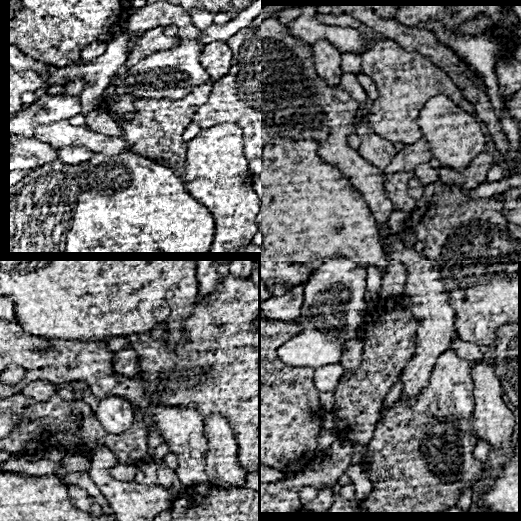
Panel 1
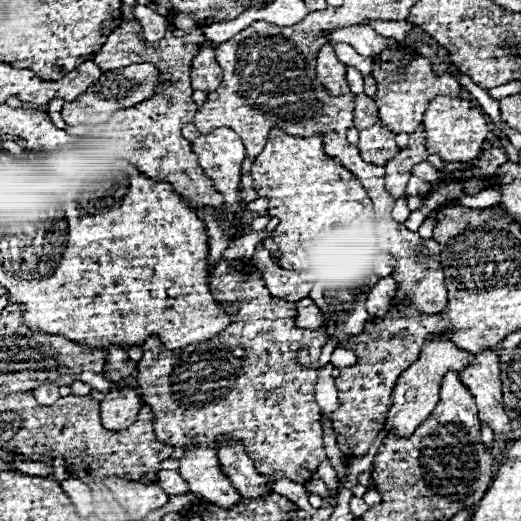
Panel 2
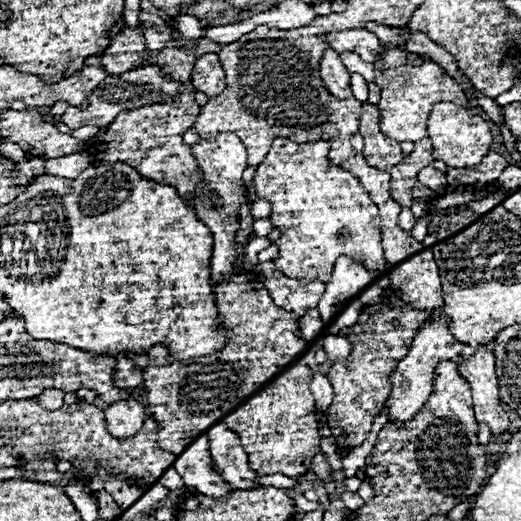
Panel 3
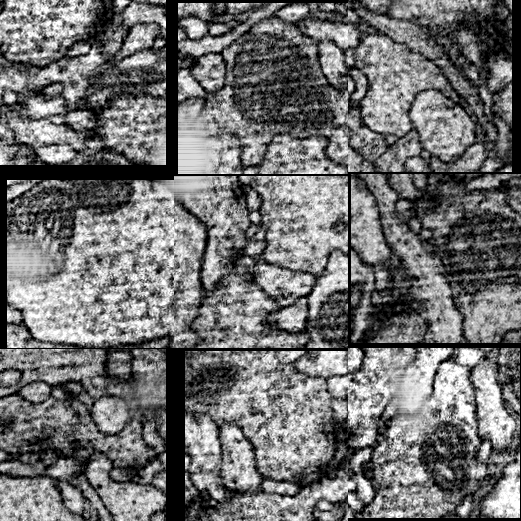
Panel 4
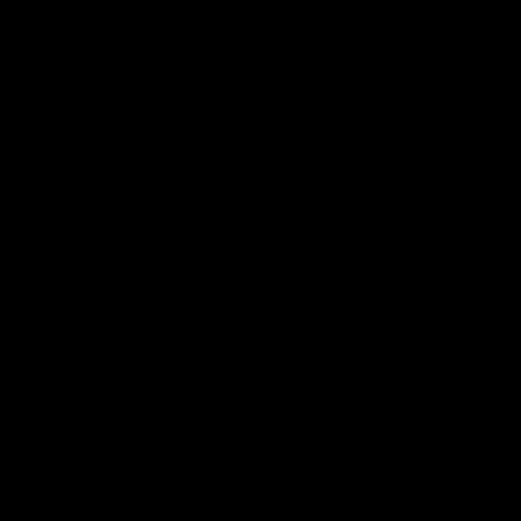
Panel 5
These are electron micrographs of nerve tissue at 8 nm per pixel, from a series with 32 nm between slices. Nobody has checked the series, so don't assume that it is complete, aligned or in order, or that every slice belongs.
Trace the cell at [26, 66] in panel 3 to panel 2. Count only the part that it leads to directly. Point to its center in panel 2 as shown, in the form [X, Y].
[45, 10]

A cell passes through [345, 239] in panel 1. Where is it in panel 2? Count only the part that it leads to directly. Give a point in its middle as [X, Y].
[319, 205]

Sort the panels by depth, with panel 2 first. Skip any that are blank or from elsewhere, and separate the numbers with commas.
2, 3, 4, 1

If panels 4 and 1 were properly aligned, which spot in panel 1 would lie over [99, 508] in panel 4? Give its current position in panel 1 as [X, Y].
[104, 507]

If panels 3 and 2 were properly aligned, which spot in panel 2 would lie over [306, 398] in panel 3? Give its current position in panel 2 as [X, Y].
[313, 408]

